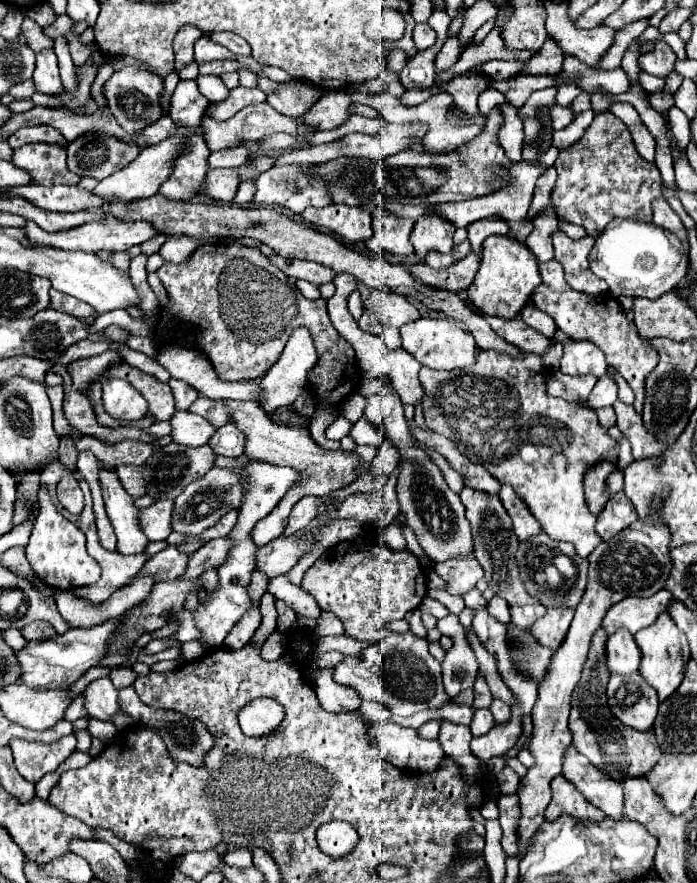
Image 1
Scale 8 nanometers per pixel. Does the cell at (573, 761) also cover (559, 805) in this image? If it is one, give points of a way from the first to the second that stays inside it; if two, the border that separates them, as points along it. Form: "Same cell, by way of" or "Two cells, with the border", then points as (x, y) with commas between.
Two cells, with the border (562, 773), (566, 780), (574, 784), (590, 804), (593, 804), (596, 808), (599, 808), (599, 811), (603, 812), (605, 817)

